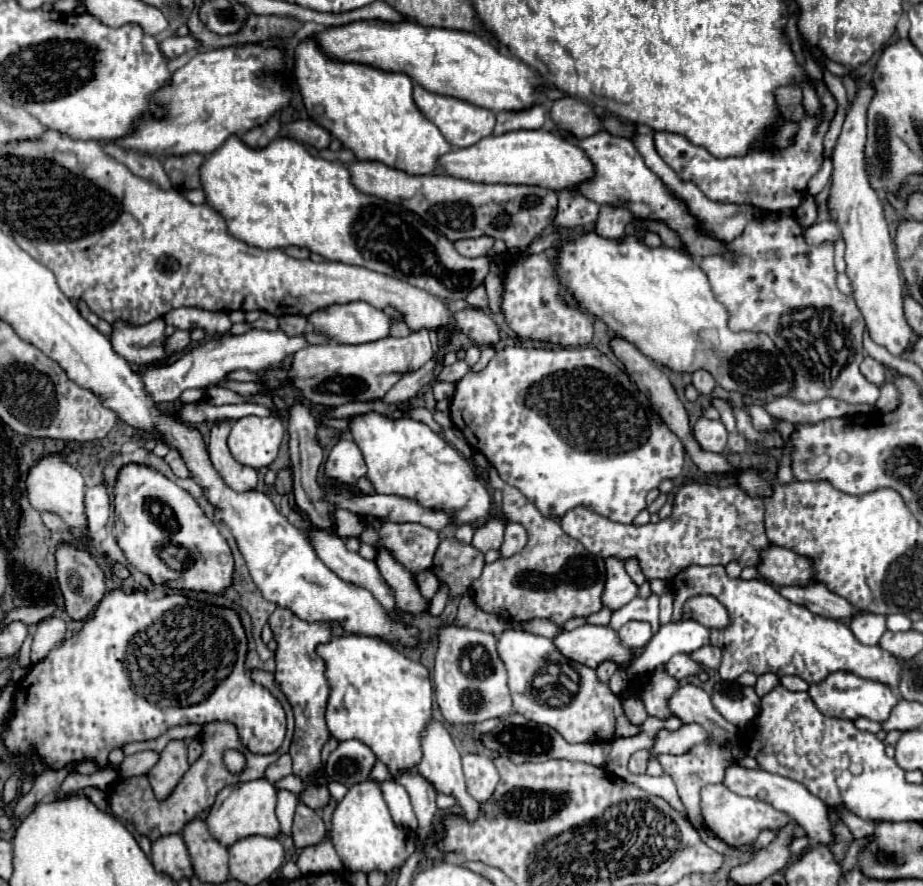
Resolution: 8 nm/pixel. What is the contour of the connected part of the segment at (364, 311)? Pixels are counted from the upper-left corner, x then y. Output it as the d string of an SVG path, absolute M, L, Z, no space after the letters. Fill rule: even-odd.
M365 301L333 305L307 317L317 333L325 333L339 343L369 343L389 335L393 319Z

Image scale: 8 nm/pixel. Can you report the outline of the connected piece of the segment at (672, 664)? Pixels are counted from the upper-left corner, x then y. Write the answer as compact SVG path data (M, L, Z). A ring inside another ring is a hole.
M679 653L679 655L675 655L669 663L667 663L667 671L669 671L669 675L673 675L675 679L685 679L685 677L689 677L689 675L697 675L699 671L701 671L701 665L697 663L697 661L693 661L691 659L691 655L687 655L687 653Z

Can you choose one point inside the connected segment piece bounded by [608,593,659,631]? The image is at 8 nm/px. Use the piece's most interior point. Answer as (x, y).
(641, 609)

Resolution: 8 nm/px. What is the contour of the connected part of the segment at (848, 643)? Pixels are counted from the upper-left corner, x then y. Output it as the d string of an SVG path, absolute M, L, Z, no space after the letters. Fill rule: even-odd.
M693 565L677 575L677 589L673 589L673 593L673 621L681 621L683 603L695 595L713 595L725 605L731 624L726 629L712 629L710 635L710 644L723 651L723 661L719 667L723 681L735 681L741 673L751 671L757 677L763 673L797 675L811 685L823 681L835 671L849 671L863 679L889 685L891 689L897 689L899 685L903 671L901 659L893 657L879 645L863 645L845 621L819 617L807 607L791 603L763 579L729 579L723 565Z

